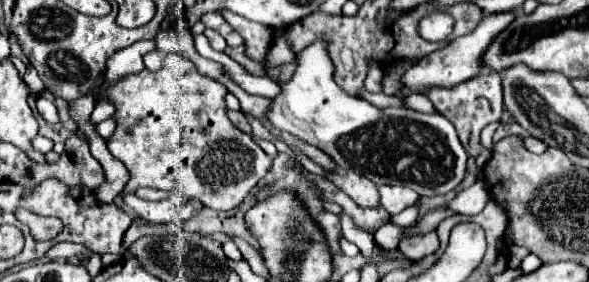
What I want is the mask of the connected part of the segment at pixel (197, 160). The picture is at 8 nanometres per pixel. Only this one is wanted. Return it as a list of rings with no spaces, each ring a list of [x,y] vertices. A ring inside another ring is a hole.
[[[168,53],[164,55],[162,67],[158,71],[142,69],[140,73],[130,73],[118,79],[100,95],[100,99],[106,99],[116,107],[112,115],[112,119],[116,121],[116,129],[108,141],[108,149],[126,165],[130,173],[130,181],[124,193],[114,201],[118,207],[135,215],[134,211],[124,206],[122,197],[126,193],[134,193],[138,187],[176,191],[214,211],[230,211],[242,203],[248,191],[268,173],[272,159],[260,149],[260,145],[252,141],[250,135],[232,125],[226,115],[226,93],[228,89],[224,85],[200,75],[190,59]]]

